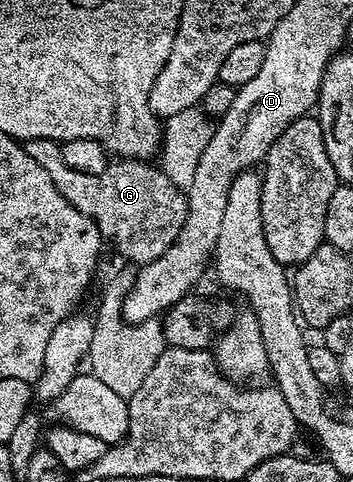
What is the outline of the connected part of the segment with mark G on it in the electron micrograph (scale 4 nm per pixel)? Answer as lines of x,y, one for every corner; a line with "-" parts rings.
29,138
24,141
24,151
49,176
55,188
73,207
78,208
85,216
93,220
102,237
115,244
116,248
129,260
144,264
153,261
155,248
149,244
149,226
151,218
145,216
147,210
153,208
171,208
177,206
179,200
175,192
180,187
166,176
158,167
151,167
141,160
126,159
110,163
98,175
85,174
74,170
65,163
61,144
50,138

